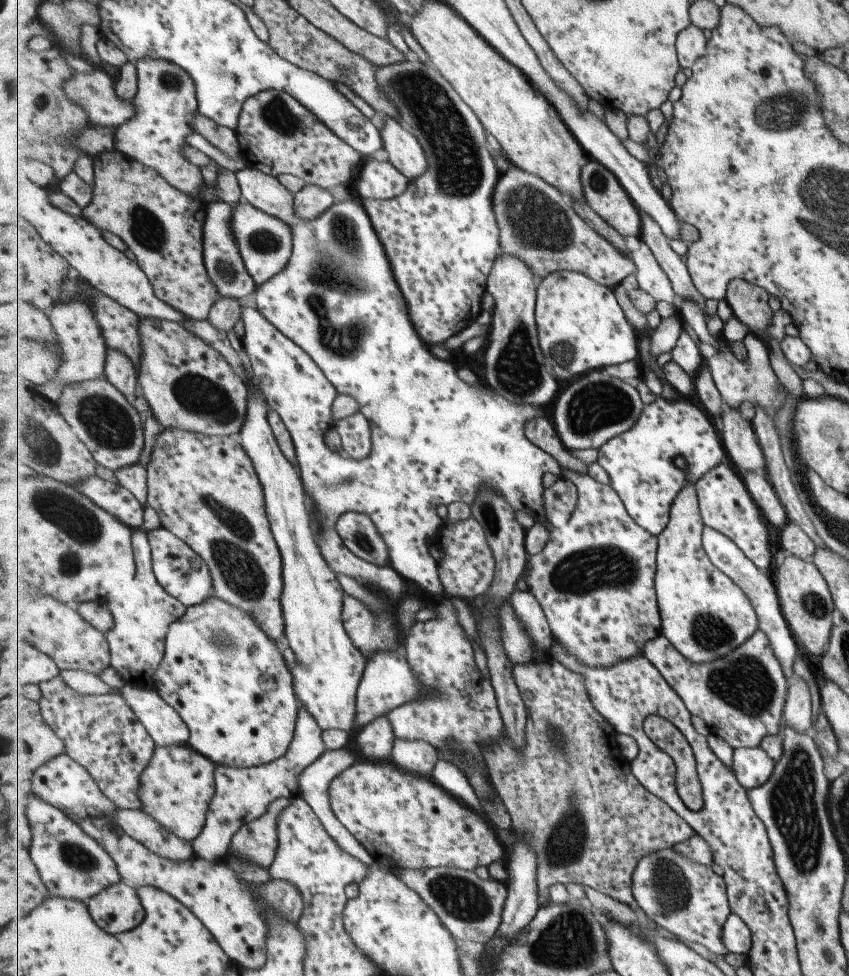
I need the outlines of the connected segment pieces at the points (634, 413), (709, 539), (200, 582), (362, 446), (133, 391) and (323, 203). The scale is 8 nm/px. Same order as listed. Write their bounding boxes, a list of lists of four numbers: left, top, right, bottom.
[[554,369,645,451],[702,526,797,682],[149,527,215,607],[334,412,373,460],[104,350,140,396],[295,184,334,220]]

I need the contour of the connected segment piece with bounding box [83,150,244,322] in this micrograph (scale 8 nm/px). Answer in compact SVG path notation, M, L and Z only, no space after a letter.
M117 150L101 152L93 156L93 168L95 174L95 197L90 206L83 210L84 218L100 230L107 230L117 234L125 240L129 249L135 255L139 267L150 278L154 292L163 302L183 312L190 320L205 321L209 319L211 308L215 307L221 296L215 282L207 272L204 259L204 225L206 224L207 205L209 202L222 201L230 205L237 205L243 199L241 187L235 173L231 170L223 170L218 173L216 186L205 184L201 194L193 196L187 192L177 190L171 186L157 170L145 166L137 160L123 155Z

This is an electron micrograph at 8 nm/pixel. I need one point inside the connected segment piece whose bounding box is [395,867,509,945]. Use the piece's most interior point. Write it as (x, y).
(471, 908)

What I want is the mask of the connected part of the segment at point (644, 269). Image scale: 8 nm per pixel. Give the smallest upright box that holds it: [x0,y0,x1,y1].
[625,236,680,306]

